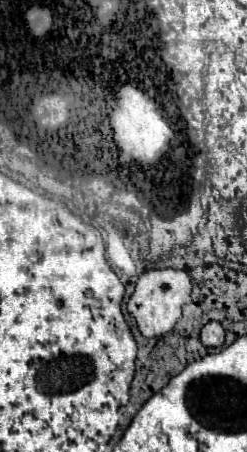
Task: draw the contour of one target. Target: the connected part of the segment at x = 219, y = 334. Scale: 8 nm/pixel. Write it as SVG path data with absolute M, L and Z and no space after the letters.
M207 322L201 328L201 342L209 348L219 348L225 342L225 330L219 322Z

